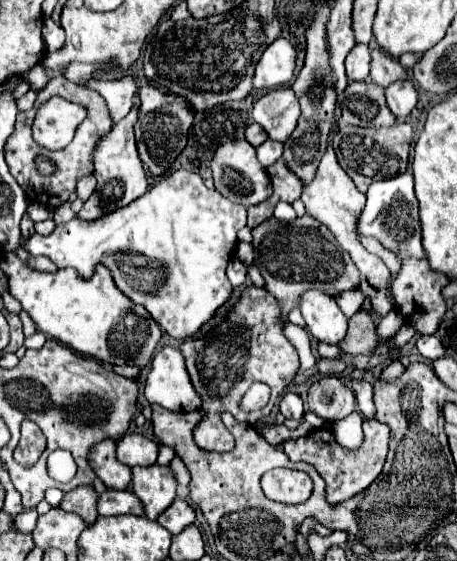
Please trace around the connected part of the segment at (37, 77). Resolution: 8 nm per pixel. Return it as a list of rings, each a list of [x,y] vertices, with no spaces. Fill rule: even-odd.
[[[36,64],[24,74],[24,79],[30,83],[32,89],[38,91],[42,89],[51,78],[47,75],[47,70],[41,64]]]

